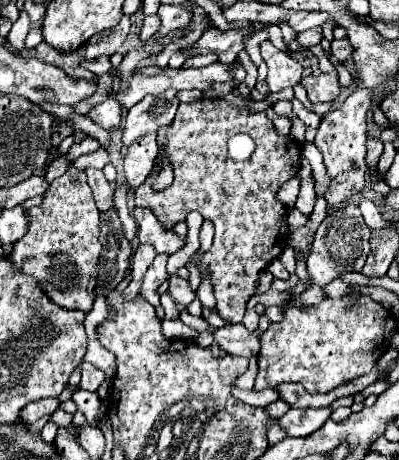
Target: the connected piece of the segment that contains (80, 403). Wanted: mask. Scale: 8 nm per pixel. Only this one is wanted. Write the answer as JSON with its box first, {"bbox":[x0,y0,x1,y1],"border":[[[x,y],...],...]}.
{"bbox":[72,390,100,424],"border":[[[76,390],[72,394],[72,400],[76,402],[78,410],[88,418],[88,424],[96,424],[96,416],[100,412],[100,398],[96,392],[88,392],[88,390]]]}

